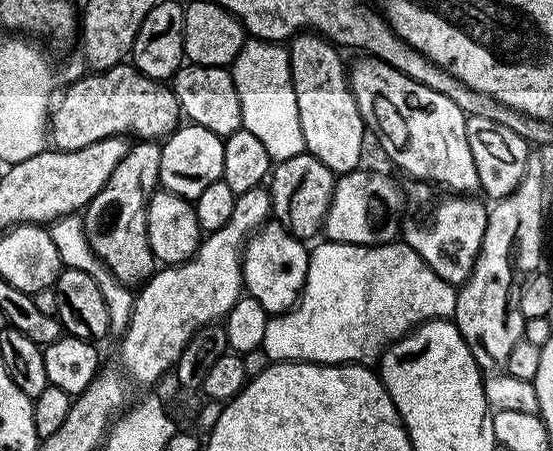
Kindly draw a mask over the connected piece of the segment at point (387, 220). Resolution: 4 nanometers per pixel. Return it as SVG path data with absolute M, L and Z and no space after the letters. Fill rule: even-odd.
M360 168L340 174L335 180L333 200L323 217L321 234L328 243L344 246L385 246L394 243L401 234L400 219L395 219L395 209L402 207L405 194L387 174Z

